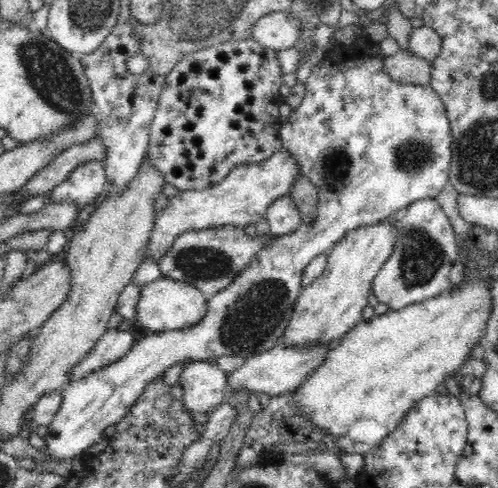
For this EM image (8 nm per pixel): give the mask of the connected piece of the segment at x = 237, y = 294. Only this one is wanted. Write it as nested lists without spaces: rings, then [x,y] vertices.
[[[361,34],[352,45],[344,46],[339,43],[335,45],[330,45],[329,50],[322,60],[320,60],[315,68],[311,69],[311,74],[305,81],[306,93],[301,105],[294,110],[290,117],[284,121],[283,125],[280,127],[280,137],[283,143],[284,149],[290,152],[292,158],[296,160],[298,164],[298,169],[300,174],[316,184],[319,193],[319,202],[317,205],[316,219],[314,223],[309,225],[301,224],[297,227],[296,231],[284,236],[278,236],[268,243],[263,251],[253,259],[252,263],[248,263],[248,267],[244,267],[240,271],[240,275],[236,275],[236,279],[224,287],[220,293],[212,296],[212,299],[208,301],[208,311],[204,315],[204,319],[200,319],[196,325],[188,327],[186,329],[178,329],[176,331],[163,331],[159,333],[149,333],[145,337],[138,339],[136,343],[130,348],[130,351],[122,357],[114,361],[114,363],[108,364],[108,367],[102,367],[98,371],[92,371],[90,375],[84,375],[82,379],[76,379],[76,381],[71,381],[66,385],[63,394],[63,400],[59,410],[56,412],[55,418],[52,423],[49,423],[48,431],[44,435],[44,443],[46,447],[44,451],[44,457],[50,457],[52,461],[68,461],[76,456],[88,454],[88,447],[94,445],[102,437],[104,429],[108,425],[116,425],[119,419],[122,419],[126,412],[133,406],[133,403],[137,401],[139,395],[143,393],[145,387],[156,378],[162,378],[166,376],[166,371],[171,369],[171,367],[176,362],[186,362],[190,360],[191,362],[201,362],[210,358],[216,358],[222,356],[240,356],[247,358],[254,355],[260,355],[260,353],[265,351],[270,351],[278,339],[284,335],[284,331],[290,318],[292,317],[294,307],[300,292],[304,287],[301,286],[301,277],[304,273],[304,268],[314,257],[318,255],[329,253],[336,243],[339,243],[340,239],[344,237],[350,230],[355,230],[360,226],[371,226],[378,222],[383,222],[384,220],[391,218],[395,211],[398,211],[400,207],[409,206],[411,203],[417,202],[420,198],[436,198],[437,195],[444,189],[444,185],[448,183],[450,170],[451,170],[451,157],[452,157],[452,130],[449,123],[449,118],[447,117],[447,110],[443,105],[441,97],[436,93],[436,90],[430,85],[412,85],[412,84],[401,84],[398,83],[384,70],[383,60],[385,56],[382,55],[382,51],[378,44],[372,43],[367,37]]]

